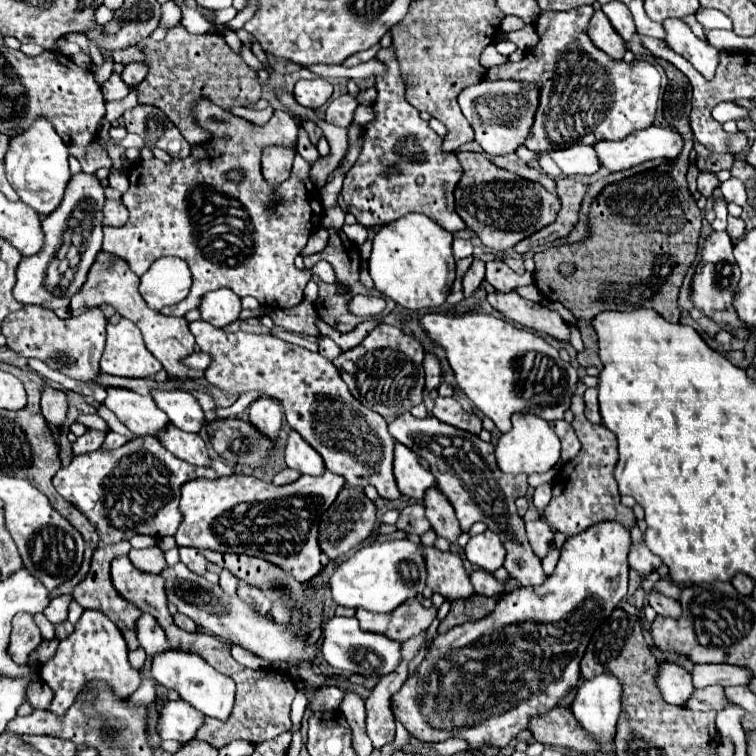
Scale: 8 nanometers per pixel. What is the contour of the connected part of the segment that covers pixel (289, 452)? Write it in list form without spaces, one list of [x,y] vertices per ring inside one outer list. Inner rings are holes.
[[[297,432],[289,434],[285,448],[285,462],[289,468],[297,470],[303,476],[321,476],[327,470],[321,454],[317,454]]]

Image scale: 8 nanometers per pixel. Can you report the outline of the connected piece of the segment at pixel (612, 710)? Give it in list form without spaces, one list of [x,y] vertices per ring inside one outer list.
[[[599,674],[593,680],[583,682],[575,694],[575,700],[571,704],[571,712],[579,720],[581,728],[601,748],[601,752],[607,752],[613,746],[615,724],[617,724],[617,718],[621,712],[621,684],[619,684],[619,680],[611,674]]]

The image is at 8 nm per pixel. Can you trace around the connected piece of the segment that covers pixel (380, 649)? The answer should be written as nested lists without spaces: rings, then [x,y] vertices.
[[[331,616],[325,620],[325,628],[323,628],[323,646],[321,652],[325,656],[325,660],[337,668],[337,670],[345,670],[345,674],[363,674],[363,676],[383,676],[391,670],[395,670],[395,666],[401,660],[399,654],[401,644],[395,640],[389,640],[381,634],[373,634],[373,632],[365,632],[359,628],[359,622],[355,618],[345,618],[345,616]]]

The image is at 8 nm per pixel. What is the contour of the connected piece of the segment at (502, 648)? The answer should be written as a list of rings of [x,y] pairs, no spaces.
[[[595,524],[565,540],[555,572],[541,586],[519,586],[503,594],[495,610],[483,620],[459,624],[445,634],[435,636],[417,672],[391,696],[395,720],[401,722],[411,736],[423,742],[461,738],[469,744],[469,750],[475,752],[483,746],[505,748],[521,730],[527,730],[531,716],[549,712],[549,708],[555,708],[559,700],[577,686],[581,678],[579,662],[597,624],[611,616],[615,606],[627,594],[629,546],[629,530],[621,524]]]

